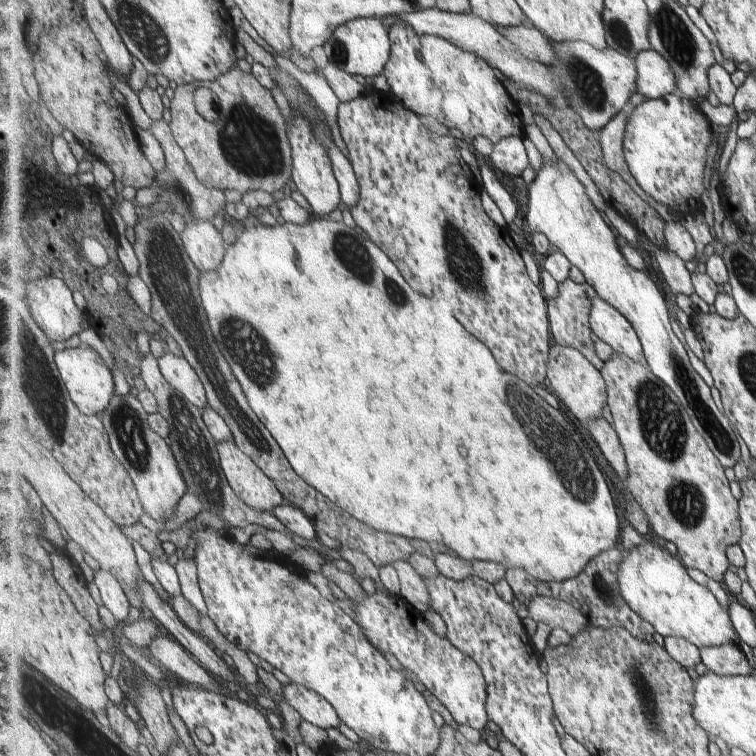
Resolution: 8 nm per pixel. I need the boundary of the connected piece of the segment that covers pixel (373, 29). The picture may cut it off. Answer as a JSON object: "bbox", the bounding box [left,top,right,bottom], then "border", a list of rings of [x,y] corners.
{"bbox":[323,17,392,77],"border":[[[363,17],[349,21],[337,27],[331,39],[323,46],[326,56],[335,68],[363,77],[377,76],[384,72],[392,59],[391,28],[381,17]]]}

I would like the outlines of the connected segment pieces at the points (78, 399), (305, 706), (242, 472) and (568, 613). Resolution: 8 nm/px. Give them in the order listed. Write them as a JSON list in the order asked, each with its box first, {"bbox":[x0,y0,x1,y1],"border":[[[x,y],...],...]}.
[{"bbox":[56,346,115,415],"border":[[[80,346],[66,348],[56,351],[56,372],[61,387],[64,387],[73,402],[80,408],[81,412],[91,415],[102,415],[106,408],[112,403],[115,396],[115,380],[113,380],[112,368],[108,368],[99,356],[99,352],[92,347]]]},{"bbox":[282,682,343,729],"border":[[[290,682],[282,687],[285,701],[300,714],[302,719],[324,729],[338,728],[343,724],[336,708],[333,708],[333,704],[325,696],[317,694],[315,690],[303,684]]]},{"bbox":[218,439,285,512],"border":[[[234,439],[218,443],[219,460],[237,496],[259,512],[273,512],[285,501],[277,484],[247,456]]]},{"bbox":[526,596,591,638],"border":[[[535,596],[527,604],[526,609],[531,614],[530,618],[536,623],[545,622],[552,628],[561,628],[572,638],[575,638],[579,632],[583,632],[587,626],[591,626],[585,613],[559,598]]]}]

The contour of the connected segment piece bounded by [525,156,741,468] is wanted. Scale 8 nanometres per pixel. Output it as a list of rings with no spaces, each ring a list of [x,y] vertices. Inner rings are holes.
[[[559,156],[555,164],[549,164],[542,158],[541,168],[536,171],[536,177],[529,187],[528,211],[525,216],[529,233],[541,231],[545,234],[554,249],[563,252],[582,271],[585,282],[597,290],[599,297],[614,306],[633,324],[641,338],[649,368],[679,396],[695,428],[707,440],[709,448],[716,453],[721,464],[725,468],[735,466],[741,460],[740,434],[726,413],[717,408],[709,384],[693,368],[687,348],[673,330],[671,312],[663,292],[649,278],[648,273],[633,268],[629,260],[625,260],[613,230],[587,196],[585,184],[577,178],[577,172],[573,172]]]

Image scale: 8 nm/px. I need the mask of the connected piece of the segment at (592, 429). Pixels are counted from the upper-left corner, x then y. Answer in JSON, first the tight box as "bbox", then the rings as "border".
{"bbox":[585,418,629,483],"border":[[[597,418],[585,426],[618,478],[624,483],[629,476],[629,466],[613,424],[609,424],[605,418]]]}

